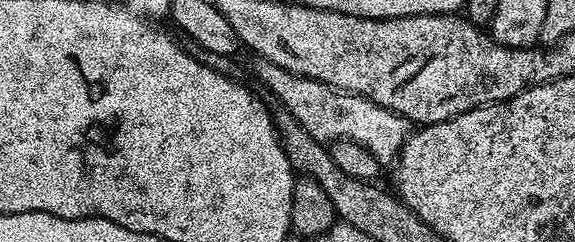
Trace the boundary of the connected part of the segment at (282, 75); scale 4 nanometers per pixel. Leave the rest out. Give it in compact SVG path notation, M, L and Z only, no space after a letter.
M259 59L257 63L258 76L274 95L273 99L283 104L288 114L292 114L292 118L296 118L296 122L300 122L300 126L312 134L312 138L323 142L351 140L367 148L379 162L397 161L398 154L412 131L411 121L379 104L373 104L367 96L341 92L319 80L284 70L284 66L276 66L270 60Z

